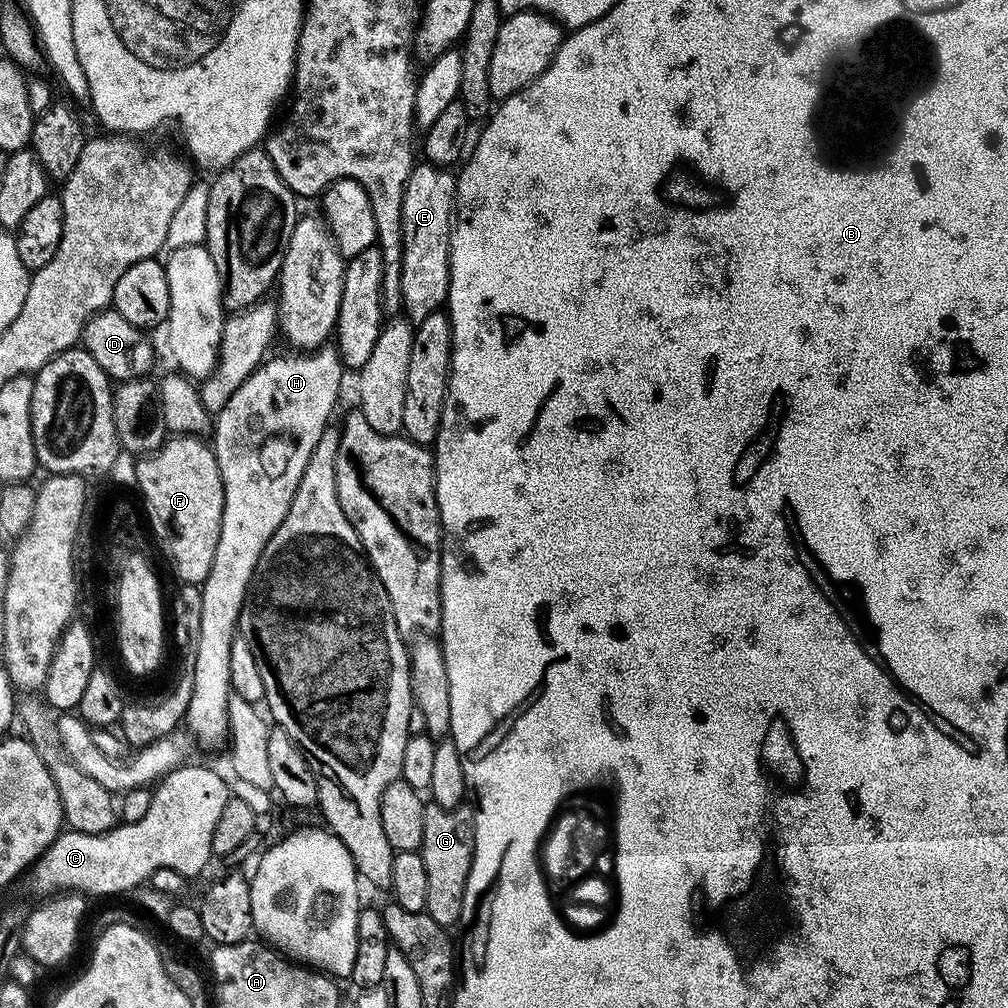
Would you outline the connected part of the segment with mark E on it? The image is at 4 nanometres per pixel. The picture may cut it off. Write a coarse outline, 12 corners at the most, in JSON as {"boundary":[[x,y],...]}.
{"boundary":[[413,167],[400,296],[413,325],[445,307],[456,176]]}

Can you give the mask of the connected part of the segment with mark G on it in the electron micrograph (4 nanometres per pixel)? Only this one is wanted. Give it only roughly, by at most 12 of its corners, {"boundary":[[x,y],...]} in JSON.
{"boundary":[[428,802],[424,911],[459,925],[476,833],[464,810]]}

